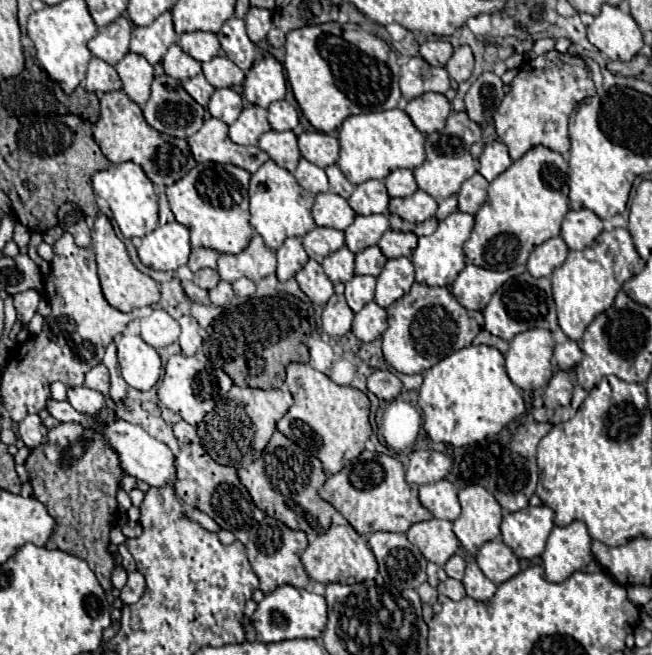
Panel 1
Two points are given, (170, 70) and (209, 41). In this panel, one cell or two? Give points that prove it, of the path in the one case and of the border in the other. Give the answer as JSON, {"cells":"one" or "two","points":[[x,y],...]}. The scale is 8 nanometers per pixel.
{"cells":"two","points":[[178,43],[178,45],[187,54],[189,54],[189,56],[192,56],[195,60],[198,60],[202,63]]}

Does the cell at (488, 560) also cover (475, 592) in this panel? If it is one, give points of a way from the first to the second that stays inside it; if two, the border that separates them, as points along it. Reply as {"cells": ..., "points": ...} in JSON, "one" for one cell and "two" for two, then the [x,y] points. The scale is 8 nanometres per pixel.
{"cells":"two","points":[[475,559],[483,574],[491,582],[498,585]]}

